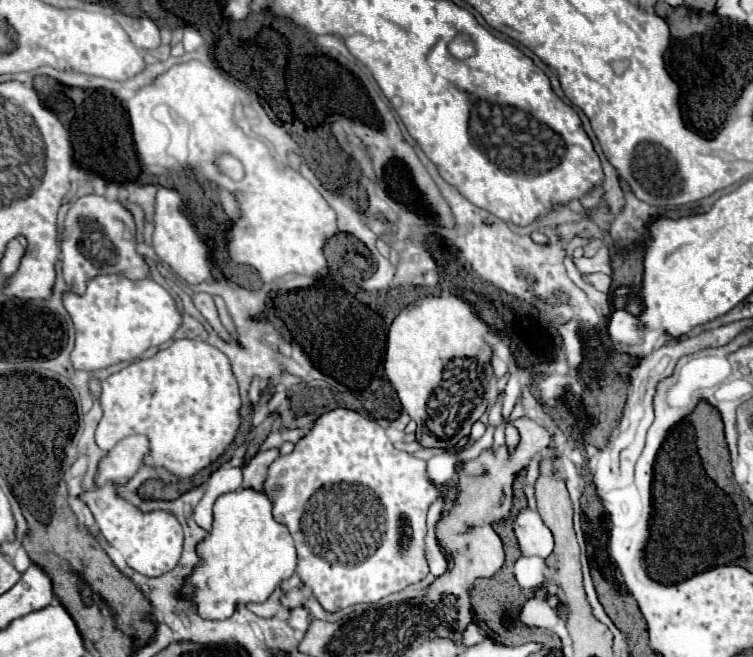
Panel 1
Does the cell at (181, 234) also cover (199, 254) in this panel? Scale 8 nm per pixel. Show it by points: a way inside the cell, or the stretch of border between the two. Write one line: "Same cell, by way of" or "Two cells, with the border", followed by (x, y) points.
Same cell, by way of (189, 245)

